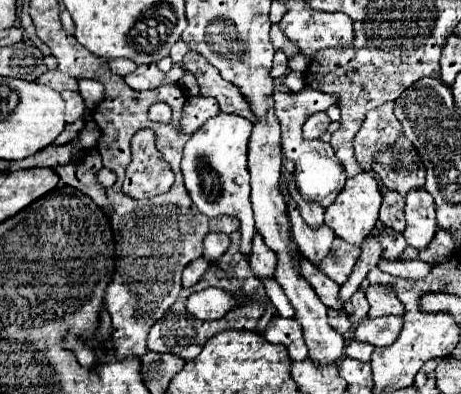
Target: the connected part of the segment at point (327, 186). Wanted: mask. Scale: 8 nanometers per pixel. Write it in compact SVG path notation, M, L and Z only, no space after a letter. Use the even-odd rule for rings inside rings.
M309 87L301 89L299 93L275 93L275 113L281 123L281 147L283 147L283 155L295 161L297 191L303 197L321 203L323 207L327 207L329 203L337 199L337 195L345 187L347 177L345 177L343 165L335 159L335 151L329 147L329 143L305 141L301 135L301 127L311 113L327 111L331 105L339 105L337 95L323 93L323 91L311 91Z

